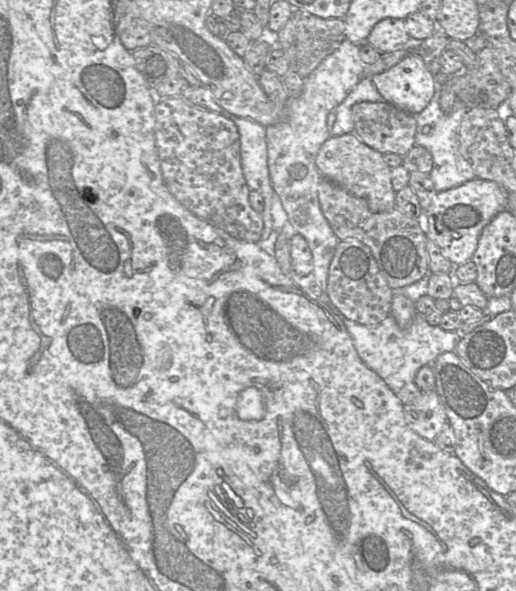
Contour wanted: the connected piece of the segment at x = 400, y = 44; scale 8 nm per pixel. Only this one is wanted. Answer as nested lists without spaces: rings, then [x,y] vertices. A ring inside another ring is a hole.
[[[386,18],[375,24],[366,43],[380,53],[404,50],[415,51],[422,40],[414,40],[405,30],[404,19]]]

